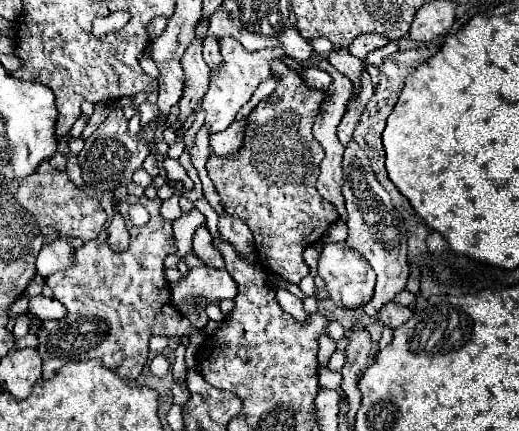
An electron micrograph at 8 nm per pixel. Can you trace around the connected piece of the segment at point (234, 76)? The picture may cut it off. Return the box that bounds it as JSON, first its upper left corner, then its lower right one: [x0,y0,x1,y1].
[203,38,285,134]

